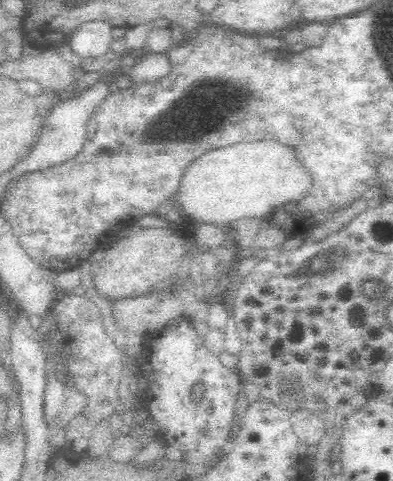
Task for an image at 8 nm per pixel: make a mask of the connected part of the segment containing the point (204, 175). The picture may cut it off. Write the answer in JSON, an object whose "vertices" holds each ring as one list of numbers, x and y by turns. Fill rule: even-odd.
{"vertices":[[247,140,215,148,195,160,187,168,187,176,183,176,181,196,187,214,208,224,223,226,225,222,247,216,265,216,287,202,299,202,311,188,313,176,297,156,297,148,277,140]]}

